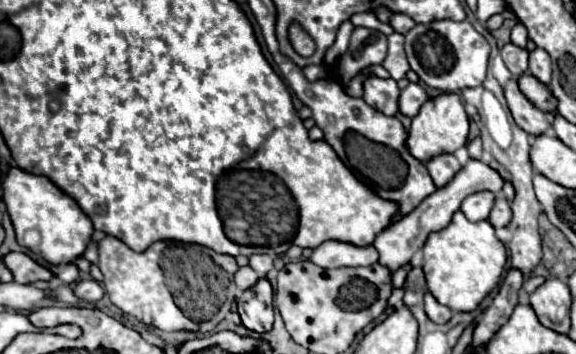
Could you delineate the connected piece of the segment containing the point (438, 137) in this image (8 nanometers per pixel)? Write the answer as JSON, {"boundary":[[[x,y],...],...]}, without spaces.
{"boundary":[[[442,93],[434,99],[428,99],[412,119],[408,133],[408,149],[420,161],[428,161],[438,153],[454,153],[456,149],[464,147],[468,141],[468,113],[462,97],[458,93]]]}

